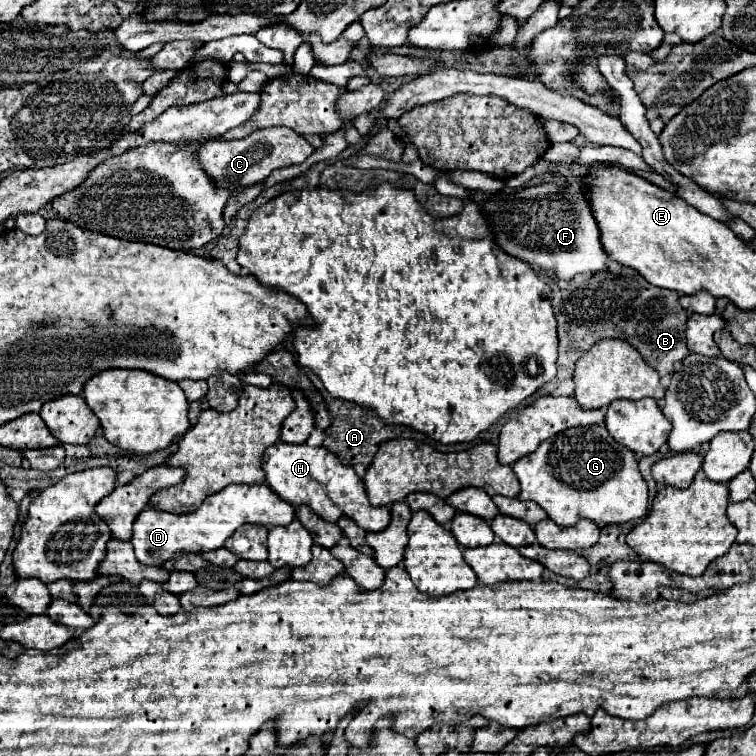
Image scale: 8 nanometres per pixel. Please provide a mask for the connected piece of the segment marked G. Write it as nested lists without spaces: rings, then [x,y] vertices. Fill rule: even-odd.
[[[606,426],[568,428],[544,440],[532,454],[512,466],[522,484],[520,500],[540,504],[558,526],[572,526],[582,518],[596,524],[640,520],[648,512],[648,486],[640,476],[636,456],[612,442]]]

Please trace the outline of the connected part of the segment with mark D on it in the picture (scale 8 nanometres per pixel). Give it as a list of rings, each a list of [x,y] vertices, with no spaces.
[[[232,484],[218,494],[208,496],[194,514],[170,514],[158,508],[146,508],[134,522],[132,546],[136,558],[148,566],[162,566],[186,552],[210,552],[224,546],[224,542],[244,524],[256,526],[288,526],[294,520],[294,506],[274,494],[266,484]]]

